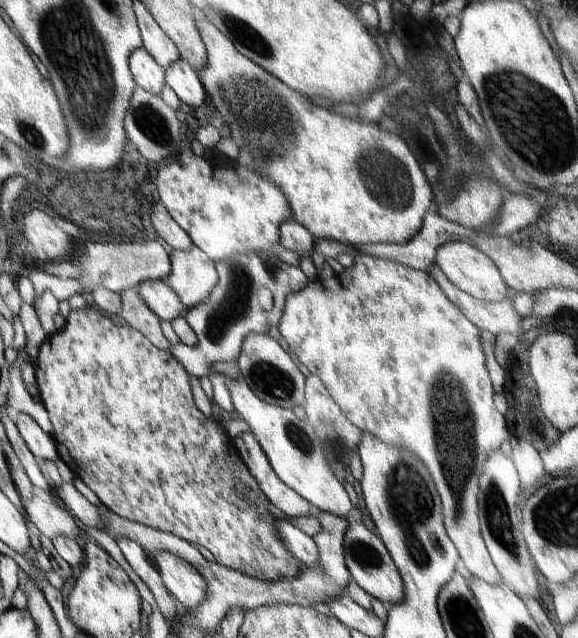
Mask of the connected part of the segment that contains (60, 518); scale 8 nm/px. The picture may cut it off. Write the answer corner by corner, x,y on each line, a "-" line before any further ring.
35,492
33,499
22,504
26,511
26,517
35,523
37,529
45,537
52,540
59,537
59,535
63,535
63,537
69,537
73,541
80,539
80,527
73,519
73,516
67,513
65,509
57,507
53,501
49,501
39,492

